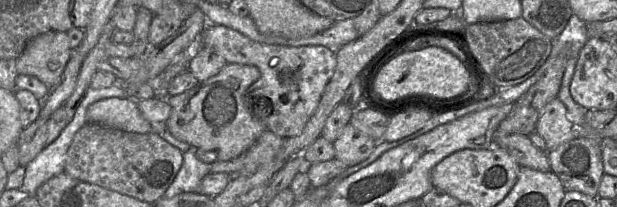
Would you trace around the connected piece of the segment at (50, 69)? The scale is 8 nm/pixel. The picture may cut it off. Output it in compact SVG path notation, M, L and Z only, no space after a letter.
M50 31L33 38L19 58L19 74L34 76L49 87L57 84L70 60L68 32Z

